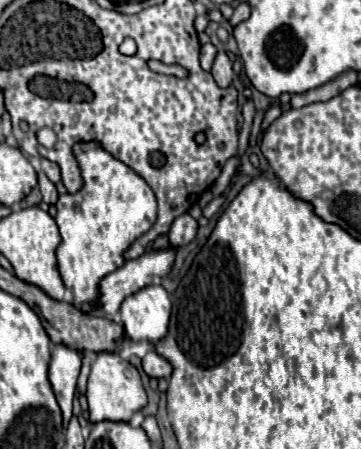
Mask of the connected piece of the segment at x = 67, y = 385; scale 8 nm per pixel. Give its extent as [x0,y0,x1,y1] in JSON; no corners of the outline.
[50,345,82,425]

